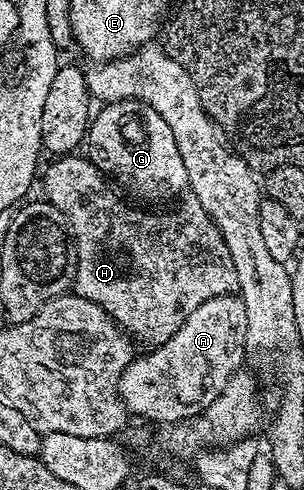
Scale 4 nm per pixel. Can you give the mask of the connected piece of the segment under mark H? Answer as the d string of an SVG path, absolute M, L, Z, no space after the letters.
M61 155L42 172L43 195L64 215L70 233L70 244L74 249L75 295L102 306L102 310L106 310L109 318L129 337L148 344L144 346L165 344L178 326L186 322L188 315L202 306L202 302L229 295L236 288L230 250L226 250L215 222L194 198L181 199L181 204L173 212L143 212L140 208L131 208L126 201L120 200L121 193L109 183L104 173L98 171L91 160L78 155Z

